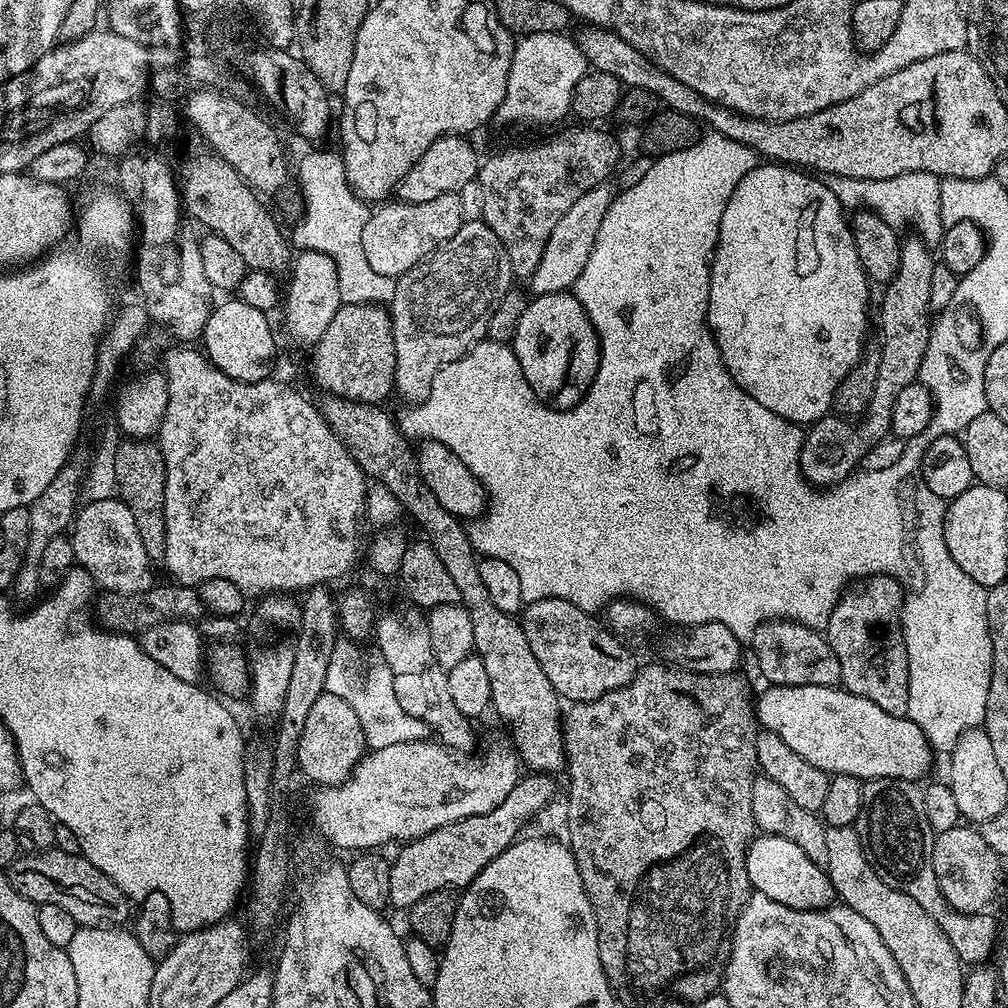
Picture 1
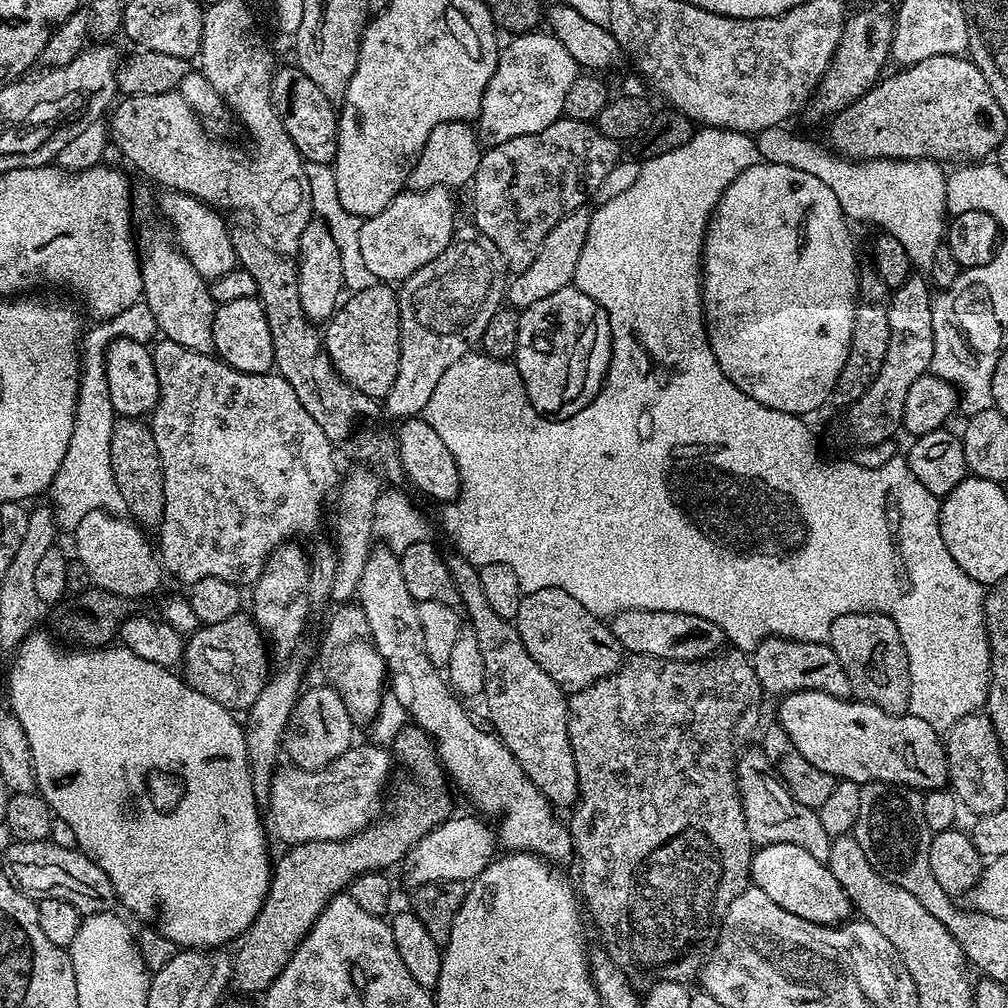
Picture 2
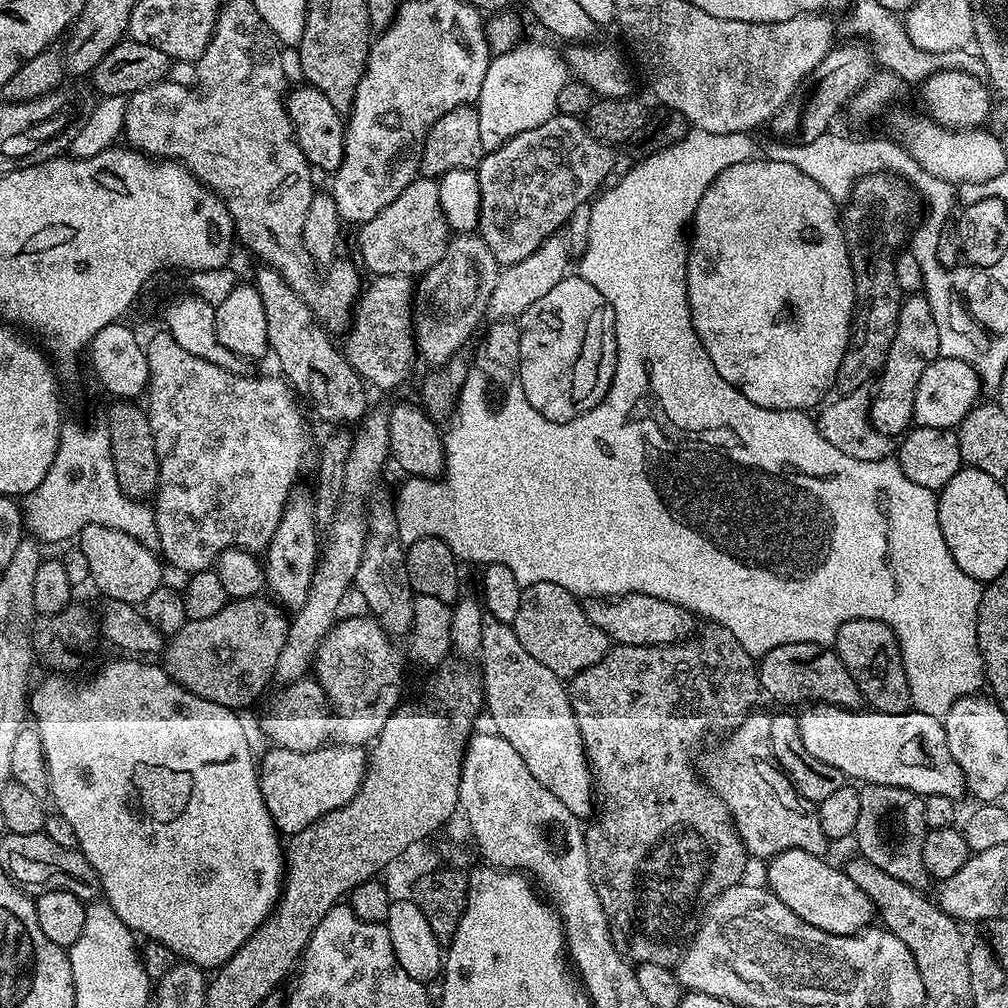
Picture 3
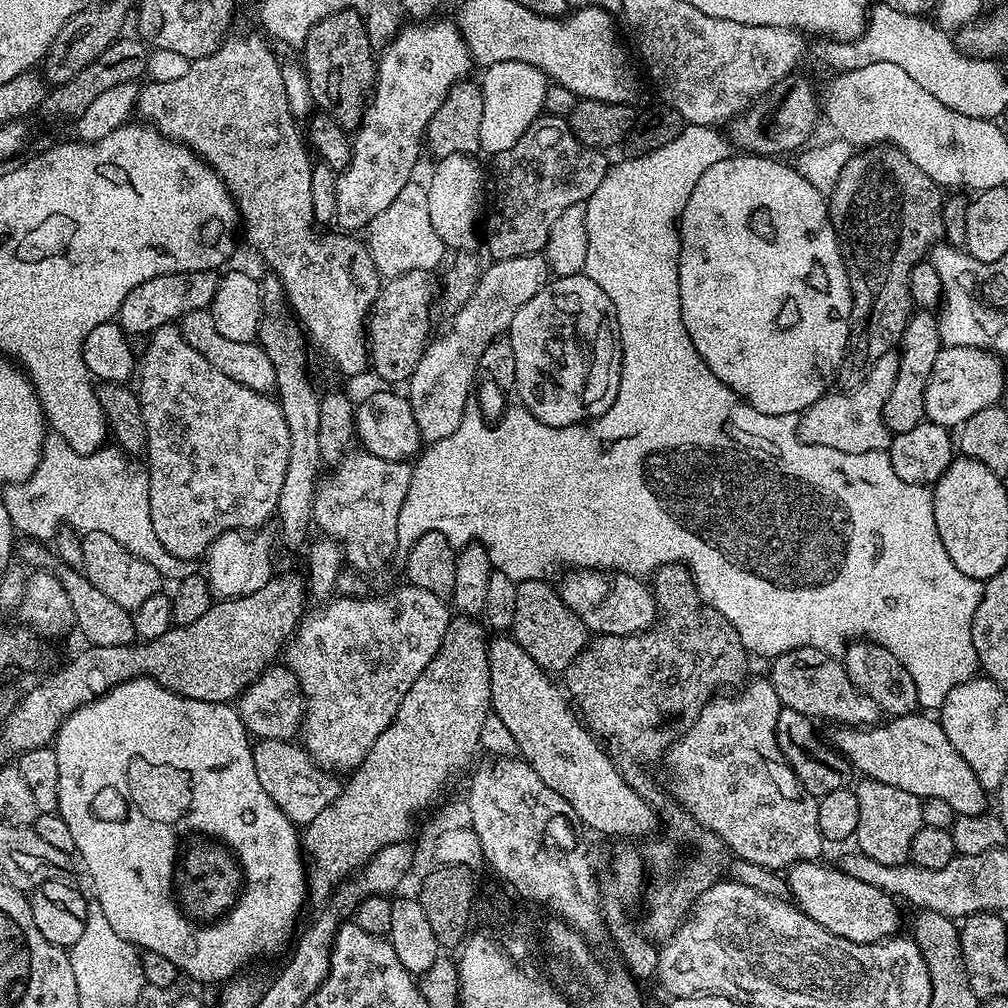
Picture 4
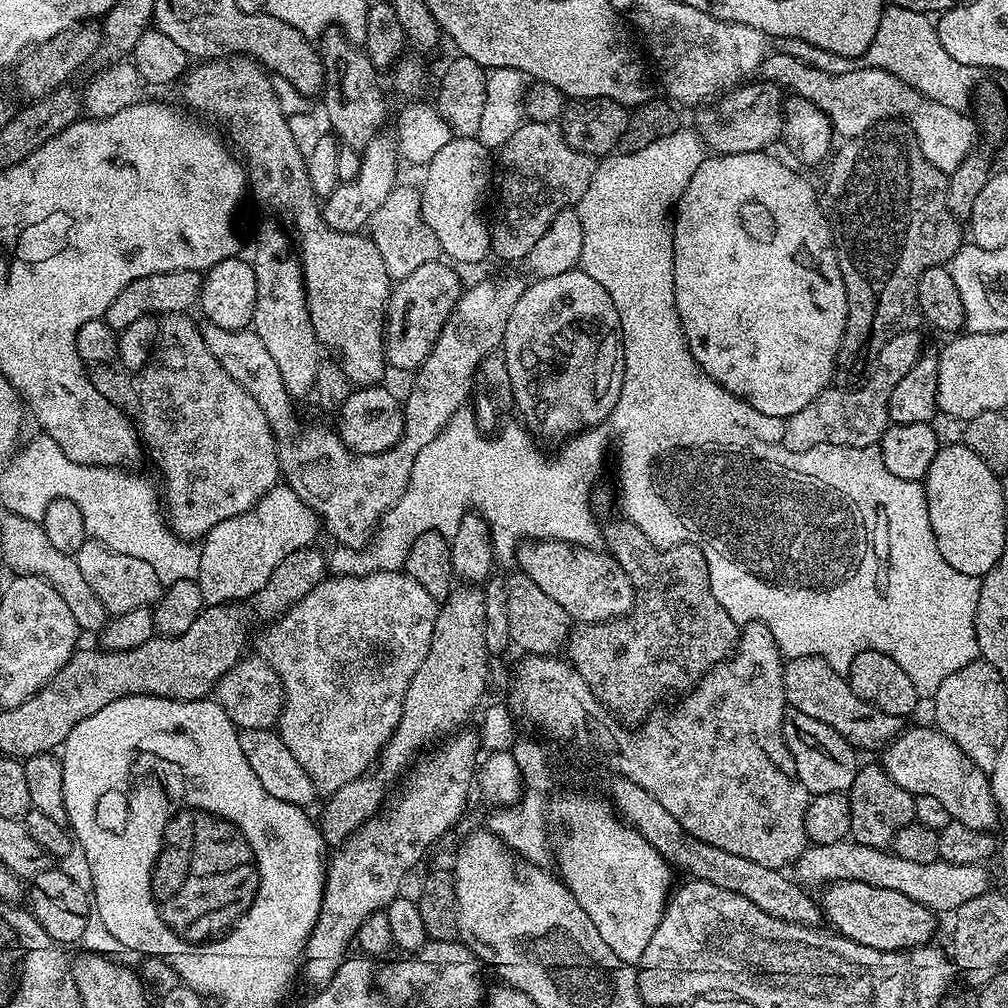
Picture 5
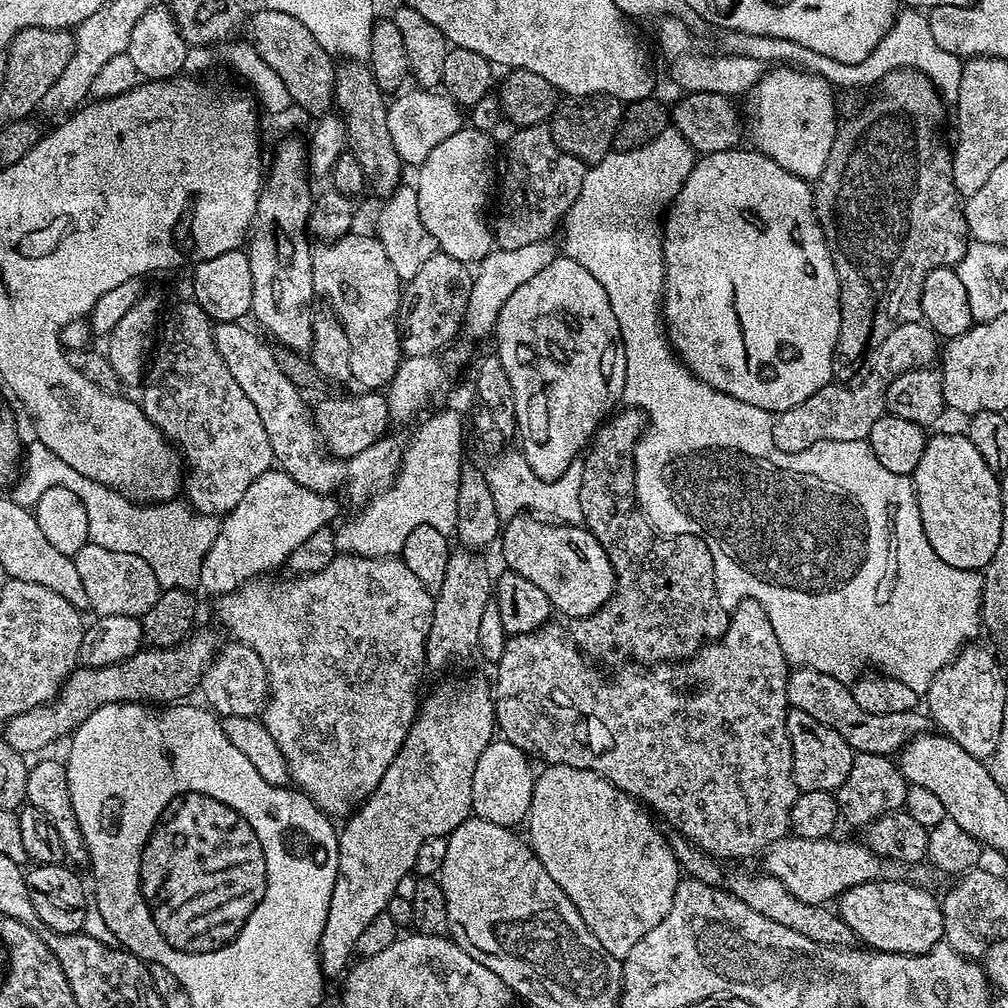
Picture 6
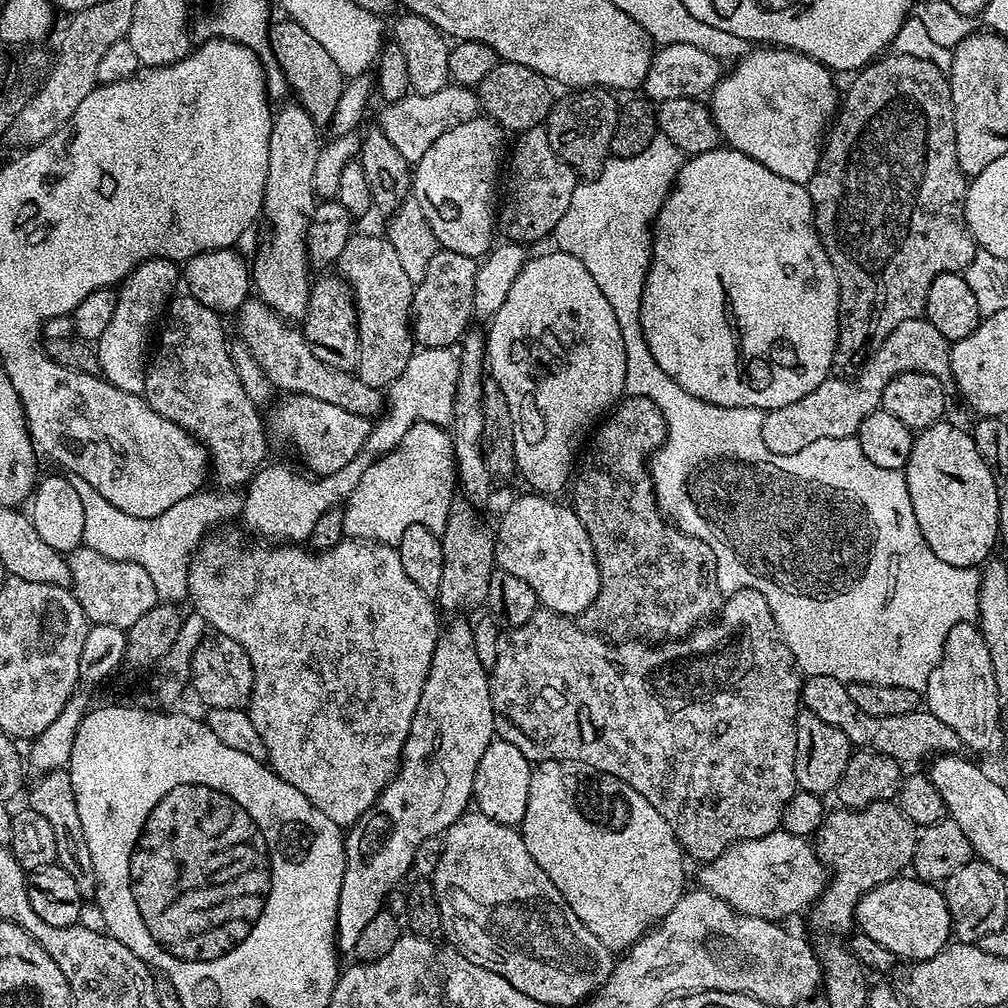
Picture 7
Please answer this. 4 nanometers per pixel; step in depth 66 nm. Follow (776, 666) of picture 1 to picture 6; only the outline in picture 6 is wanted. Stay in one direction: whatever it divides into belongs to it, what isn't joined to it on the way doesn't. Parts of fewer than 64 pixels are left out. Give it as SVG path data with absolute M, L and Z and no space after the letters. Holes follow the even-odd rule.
M796 666L789 671L788 702L791 707L803 710L805 714L818 718L818 722L830 726L830 730L838 730L838 734L846 738L853 753L869 752L895 757L900 749L905 748L916 736L925 735L930 728L929 717L920 710L902 714L870 714L870 710L862 710L862 706L854 702L849 685L813 668Z

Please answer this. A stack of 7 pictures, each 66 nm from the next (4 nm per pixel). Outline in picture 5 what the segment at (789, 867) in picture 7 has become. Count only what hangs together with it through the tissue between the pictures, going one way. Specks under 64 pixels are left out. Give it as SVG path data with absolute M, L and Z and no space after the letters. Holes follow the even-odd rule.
M849 838L842 842L812 844L805 848L794 865L794 876L804 886L827 886L840 880L866 882L870 886L882 886L882 890L898 890L898 894L914 898L934 913L952 914L962 906L962 902L970 902L970 898L978 898L978 894L989 891L986 869L984 864L951 864L941 859L934 862L910 862L910 858L902 858L895 851L862 846Z

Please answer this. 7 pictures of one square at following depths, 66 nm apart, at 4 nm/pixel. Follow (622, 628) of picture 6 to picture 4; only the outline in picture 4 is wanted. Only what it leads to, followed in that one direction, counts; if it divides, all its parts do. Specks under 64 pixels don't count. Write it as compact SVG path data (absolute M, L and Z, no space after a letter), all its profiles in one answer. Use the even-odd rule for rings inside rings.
M665 566L658 569L651 577L650 587L652 595L656 597L659 622L653 624L647 632L639 632L633 636L596 636L589 639L588 646L581 650L580 657L562 674L567 695L574 701L583 723L597 737L603 738L605 741L607 741L606 739L612 740L613 746L618 751L625 752L632 760L641 760L638 762L644 766L656 762L656 759L660 755L661 759L675 745L678 737L695 722L700 711L708 705L709 700L721 690L727 689L724 688L727 684L736 684L735 686L743 685L746 677L749 675L749 673L747 674L748 660L750 661L750 653L742 646L742 638L738 638L738 630L730 622L726 622L726 618L722 618L722 614L718 614L718 610L714 610L704 602L703 598L700 597L699 590L696 588L696 583L692 581L692 574L688 571L687 567Z

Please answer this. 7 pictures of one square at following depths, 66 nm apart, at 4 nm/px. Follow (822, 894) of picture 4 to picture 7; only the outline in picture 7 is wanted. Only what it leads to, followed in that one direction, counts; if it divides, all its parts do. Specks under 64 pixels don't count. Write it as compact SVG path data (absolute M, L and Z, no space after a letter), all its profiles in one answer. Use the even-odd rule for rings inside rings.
M901 874L870 890L858 902L855 923L878 946L886 946L901 961L934 958L953 939L952 919L943 891L935 883Z

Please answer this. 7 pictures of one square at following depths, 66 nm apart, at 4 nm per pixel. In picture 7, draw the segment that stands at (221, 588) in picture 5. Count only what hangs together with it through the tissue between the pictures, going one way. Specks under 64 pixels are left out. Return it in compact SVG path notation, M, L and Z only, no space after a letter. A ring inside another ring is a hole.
M354 456L340 470L324 477L302 476L282 464L267 463L257 469L245 489L242 520L265 539L283 543L307 541L322 514L339 507L358 488L367 466Z

